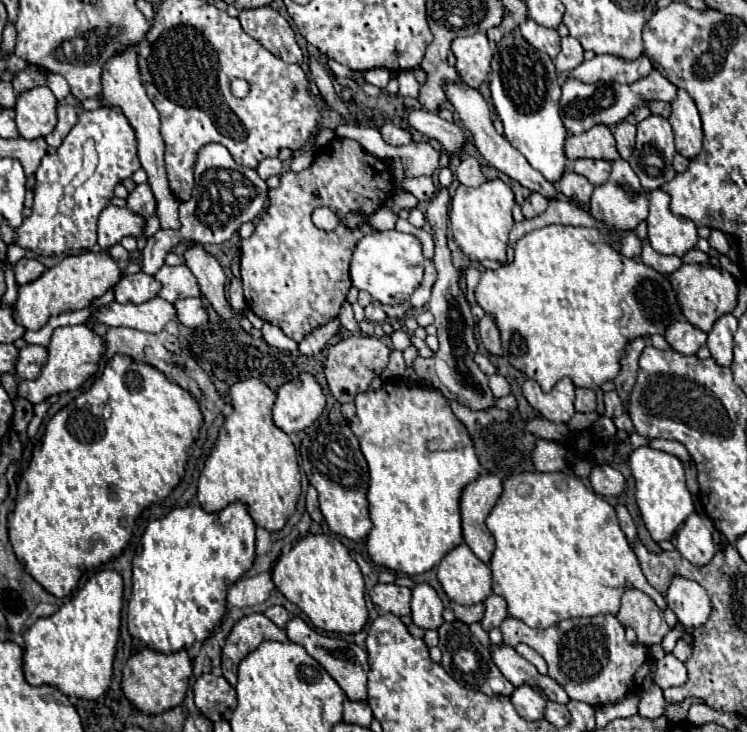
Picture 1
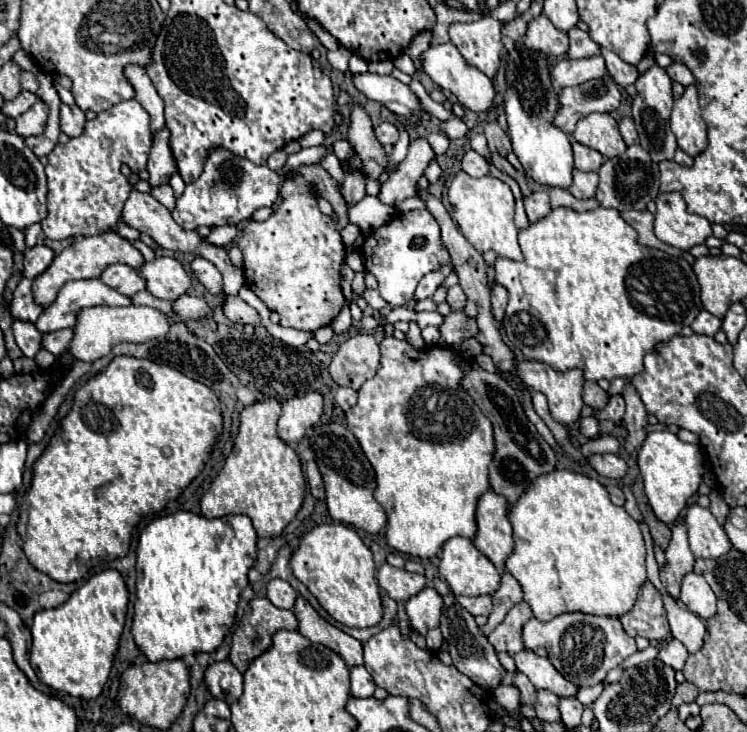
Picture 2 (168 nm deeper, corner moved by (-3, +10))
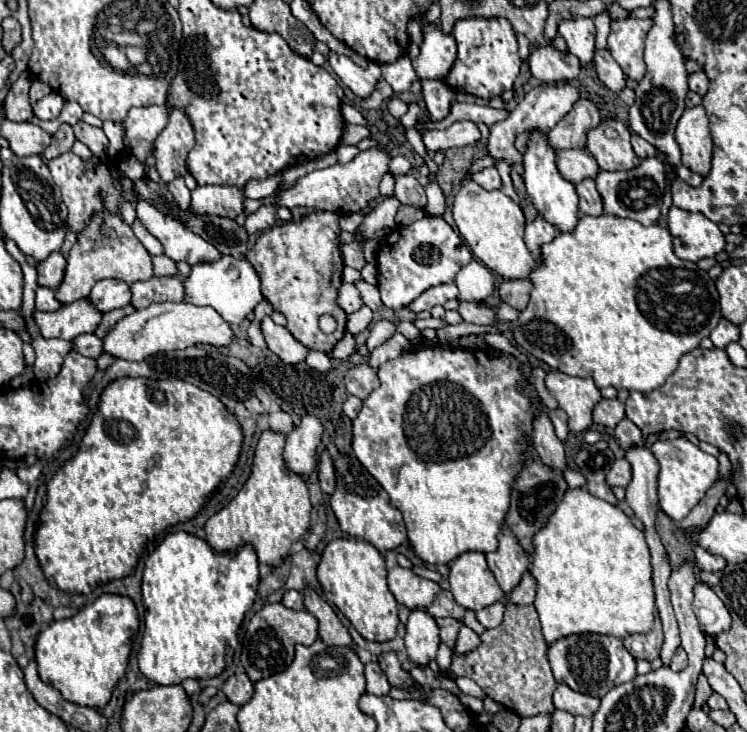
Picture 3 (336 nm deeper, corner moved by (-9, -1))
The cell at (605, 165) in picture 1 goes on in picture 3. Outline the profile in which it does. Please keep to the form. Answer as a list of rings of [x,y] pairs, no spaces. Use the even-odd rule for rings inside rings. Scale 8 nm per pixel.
[[[585,147],[557,151],[557,167],[561,175],[571,183],[579,183],[583,179],[595,179],[599,171],[595,157]]]

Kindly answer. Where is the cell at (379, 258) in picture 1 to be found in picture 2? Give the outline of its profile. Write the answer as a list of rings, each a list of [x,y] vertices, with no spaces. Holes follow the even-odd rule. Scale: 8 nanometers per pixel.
[[[427,210],[397,214],[391,222],[369,232],[365,236],[361,254],[365,260],[365,270],[377,278],[379,292],[391,306],[403,306],[407,300],[411,300],[419,280],[449,262],[449,252],[441,242],[439,224]]]

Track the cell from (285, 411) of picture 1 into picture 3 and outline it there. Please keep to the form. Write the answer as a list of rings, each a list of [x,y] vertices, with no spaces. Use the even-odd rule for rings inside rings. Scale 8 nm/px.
[[[303,415],[299,425],[287,435],[283,459],[297,475],[309,475],[317,465],[317,445],[323,437],[323,425],[315,415]]]

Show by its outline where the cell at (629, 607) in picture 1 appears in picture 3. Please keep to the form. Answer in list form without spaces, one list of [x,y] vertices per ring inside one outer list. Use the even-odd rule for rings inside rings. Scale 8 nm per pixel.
[[[655,615],[655,623],[649,633],[633,633],[633,635],[623,637],[623,641],[625,641],[627,651],[635,659],[639,659],[639,657],[655,659],[661,651],[661,645],[663,645],[663,629],[661,629],[659,615]],[[637,647],[641,647],[641,649],[637,649]]]

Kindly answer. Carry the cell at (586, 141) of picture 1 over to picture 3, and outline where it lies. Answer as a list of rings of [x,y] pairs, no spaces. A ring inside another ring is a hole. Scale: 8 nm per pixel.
[[[615,119],[603,121],[599,127],[589,131],[587,135],[587,149],[597,159],[599,167],[603,171],[627,171],[641,163],[641,159],[633,153],[633,147],[629,143],[629,129]],[[605,129],[615,129],[617,137],[607,137]]]

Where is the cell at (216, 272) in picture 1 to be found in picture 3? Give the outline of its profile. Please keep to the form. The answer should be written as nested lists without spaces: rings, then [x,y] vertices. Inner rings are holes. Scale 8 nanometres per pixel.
[[[263,317],[261,331],[263,331],[263,337],[267,341],[267,347],[273,353],[277,353],[283,363],[295,365],[295,363],[303,361],[307,357],[307,353],[311,351],[309,347],[305,347],[303,343],[299,343],[285,327],[275,325],[271,321],[271,317]]]

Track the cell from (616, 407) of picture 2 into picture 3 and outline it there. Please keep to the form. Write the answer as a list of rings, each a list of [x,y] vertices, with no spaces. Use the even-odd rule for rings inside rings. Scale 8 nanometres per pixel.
[[[627,417],[621,419],[621,423],[617,423],[615,437],[623,449],[629,449],[633,445],[643,445],[643,435],[641,435],[639,427],[633,421],[629,421]]]

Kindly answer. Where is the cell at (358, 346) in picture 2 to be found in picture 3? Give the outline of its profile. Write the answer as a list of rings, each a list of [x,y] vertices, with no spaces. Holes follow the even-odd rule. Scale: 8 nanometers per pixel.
[[[359,363],[359,365],[351,367],[345,373],[345,387],[347,387],[349,395],[367,399],[367,395],[379,387],[377,369],[369,367],[369,363]]]

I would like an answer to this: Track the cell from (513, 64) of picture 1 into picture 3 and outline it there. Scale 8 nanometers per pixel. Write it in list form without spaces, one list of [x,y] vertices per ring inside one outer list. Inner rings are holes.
[[[529,131],[529,141],[527,141],[527,149],[523,153],[523,181],[527,187],[527,193],[533,201],[533,205],[537,207],[537,211],[549,221],[553,223],[559,231],[573,231],[575,223],[579,219],[579,197],[575,191],[575,185],[569,183],[559,171],[557,171],[557,155],[555,149],[549,143],[549,137],[545,131]]]

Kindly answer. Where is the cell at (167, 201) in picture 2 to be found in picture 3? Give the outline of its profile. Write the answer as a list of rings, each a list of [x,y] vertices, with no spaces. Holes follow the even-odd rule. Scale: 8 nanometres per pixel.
[[[177,177],[177,179],[173,179],[167,187],[169,187],[169,193],[173,195],[173,203],[177,203],[177,209],[185,211],[185,209],[189,207],[191,193],[189,193],[187,185],[183,183],[183,179],[181,179],[181,177]]]

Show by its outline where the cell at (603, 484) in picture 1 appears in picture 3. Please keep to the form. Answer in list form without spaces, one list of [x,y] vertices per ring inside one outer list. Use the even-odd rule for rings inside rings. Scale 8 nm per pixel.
[[[617,459],[611,467],[611,471],[607,473],[607,483],[613,487],[627,487],[631,481],[631,467],[627,463],[627,459]]]

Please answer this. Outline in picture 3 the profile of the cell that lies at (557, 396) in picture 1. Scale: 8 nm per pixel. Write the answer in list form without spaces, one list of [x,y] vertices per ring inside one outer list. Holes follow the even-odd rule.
[[[549,371],[545,377],[545,387],[557,399],[559,409],[569,417],[569,431],[583,433],[591,421],[591,409],[601,401],[601,393],[591,377],[571,377],[561,371]]]

